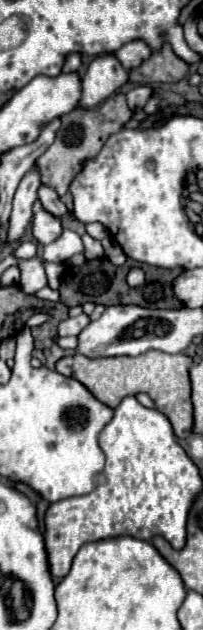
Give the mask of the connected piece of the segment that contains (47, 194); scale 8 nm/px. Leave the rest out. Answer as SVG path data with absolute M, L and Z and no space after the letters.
M41 184L39 190L37 190L37 196L39 196L39 200L41 200L41 204L43 204L43 208L45 208L47 212L51 212L51 214L55 214L55 216L61 216L63 212L67 212L67 208L61 204L61 200L59 200L57 192L53 190L53 186Z

